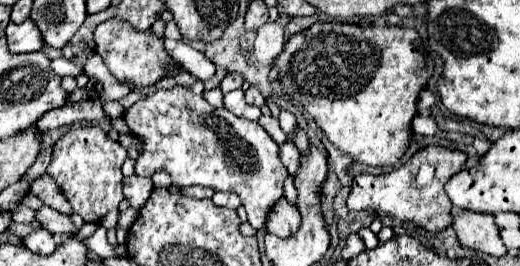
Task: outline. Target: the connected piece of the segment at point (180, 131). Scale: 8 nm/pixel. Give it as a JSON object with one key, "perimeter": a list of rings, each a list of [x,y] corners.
{"perimeter":[[[185,86],[155,90],[145,100],[135,102],[123,120],[137,138],[145,140],[143,154],[135,162],[137,176],[123,180],[125,198],[133,208],[139,210],[153,192],[153,184],[147,178],[163,170],[179,188],[201,184],[237,194],[247,210],[249,224],[257,232],[265,230],[267,212],[271,212],[275,200],[283,198],[283,184],[289,172],[279,158],[279,146],[257,122],[239,118],[225,108],[215,110],[203,96],[193,94]]]}

